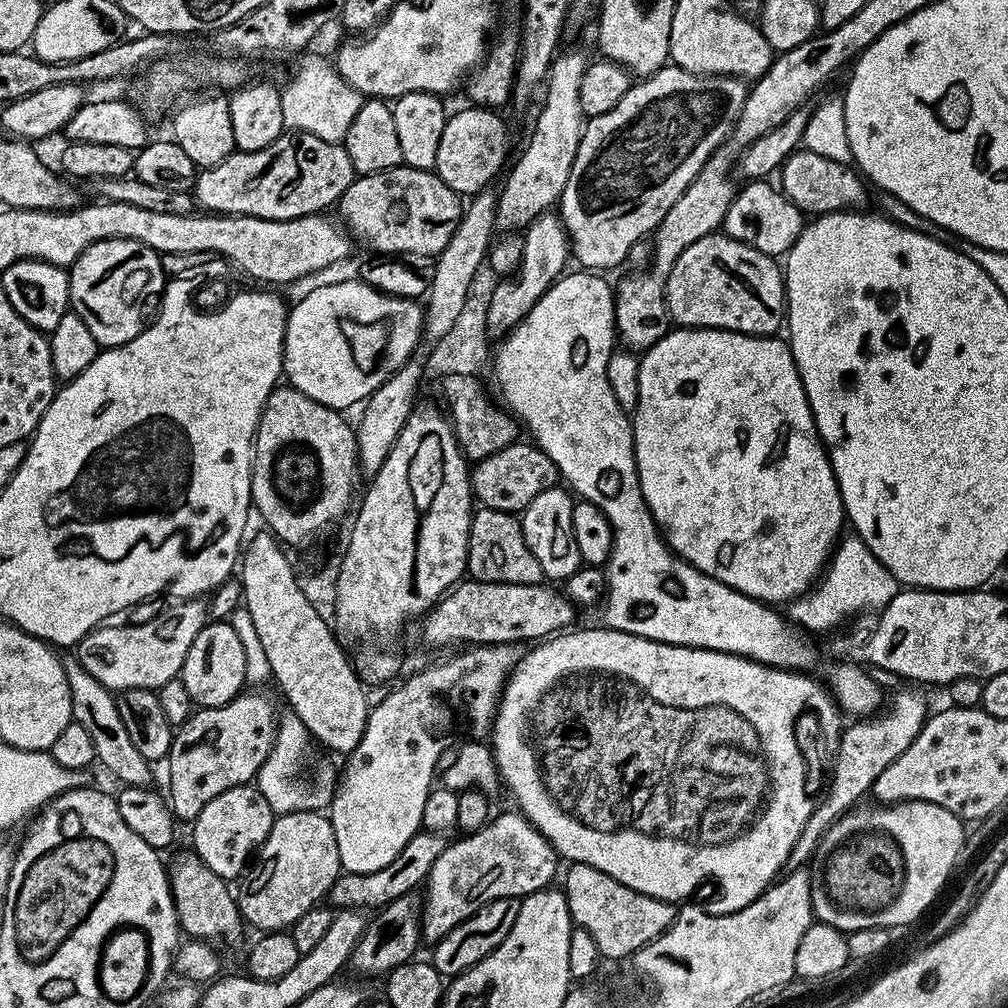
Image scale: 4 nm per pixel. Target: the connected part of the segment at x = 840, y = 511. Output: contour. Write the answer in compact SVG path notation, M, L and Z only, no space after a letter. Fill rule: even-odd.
M676 326L658 342L654 342L654 346L650 346L639 357L639 362L638 398L631 417L632 441L636 447L636 469L644 501L664 543L702 574L769 606L784 606L803 596L821 579L828 561L832 559L832 553L845 531L846 517L840 487L832 463L828 460L828 449L816 430L810 402L806 398L791 347L776 336L743 336L741 332L727 332L721 328Z

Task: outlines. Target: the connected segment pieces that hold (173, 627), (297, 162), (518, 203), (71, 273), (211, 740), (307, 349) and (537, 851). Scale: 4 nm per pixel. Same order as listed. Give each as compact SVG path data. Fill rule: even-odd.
M186 598L177 604L173 612L142 624L98 626L77 644L76 659L92 678L113 692L132 688L160 689L179 675L194 638L208 622L208 606L203 599Z
M286 130L270 146L253 152L234 151L218 166L203 169L197 175L194 195L197 205L212 214L225 216L257 216L263 220L293 220L323 213L337 203L341 194L352 185L358 173L346 154L343 143L326 142L314 134Z
M564 52L552 61L552 66L548 70L546 77L546 89L548 93L544 96L544 105L540 108L540 113L536 116L536 129L532 132L532 137L528 140L528 145L524 148L524 153L515 160L507 173L508 181L504 184L504 189L499 189L496 197L496 225L497 229L507 232L517 232L527 229L529 224L549 211L548 208L557 203L566 190L566 178L570 178L570 170L574 166L574 158L578 154L580 145L580 134L584 130L586 117L578 102L578 86L582 86L582 74L590 63L589 57L584 57L580 52Z
M130 238L94 242L67 269L70 311L86 324L101 349L117 348L144 331L157 311L166 277L160 253Z
M248 691L235 696L229 704L193 711L185 723L175 729L172 745L166 757L166 765L168 764L166 803L172 809L173 817L177 821L196 820L198 814L202 814L202 809L206 807L206 802L214 802L218 794L226 794L226 790L234 790L234 786L252 784L259 774L259 768L266 762L275 744L278 713L276 714L271 698L263 696L260 693L262 691Z
M363 279L320 284L310 289L296 305L291 305L284 331L283 375L291 387L314 398L314 402L322 402L322 406L345 410L357 403L357 407L413 357L416 343L419 345L422 340L423 326L424 309L415 299L387 296Z
M511 811L502 813L496 821L493 819L486 823L477 832L461 835L461 840L453 839L448 848L438 854L438 862L430 866L422 888L422 936L425 941L429 940L429 945L437 944L443 936L450 934L450 930L454 930L454 926L470 918L482 906L503 896L523 898L542 892L553 883L558 857L552 843L519 811Z

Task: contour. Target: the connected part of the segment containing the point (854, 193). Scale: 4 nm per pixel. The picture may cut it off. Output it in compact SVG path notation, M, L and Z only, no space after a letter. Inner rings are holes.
M801 147L785 158L778 169L779 176L778 187L786 199L794 202L794 206L798 206L801 212L813 217L825 216L828 212L864 210L869 207L869 185L855 167L842 162L830 162L830 158L822 158L822 154L814 154L806 147Z

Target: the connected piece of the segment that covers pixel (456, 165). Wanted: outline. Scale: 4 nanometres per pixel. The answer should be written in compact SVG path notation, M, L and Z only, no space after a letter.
M479 106L467 107L449 115L442 130L442 139L438 142L438 158L434 171L438 178L442 178L442 182L446 182L446 186L450 186L450 190L459 192L461 197L471 198L476 193L485 191L491 185L488 183L500 171L505 171L509 163L508 128L499 111Z

